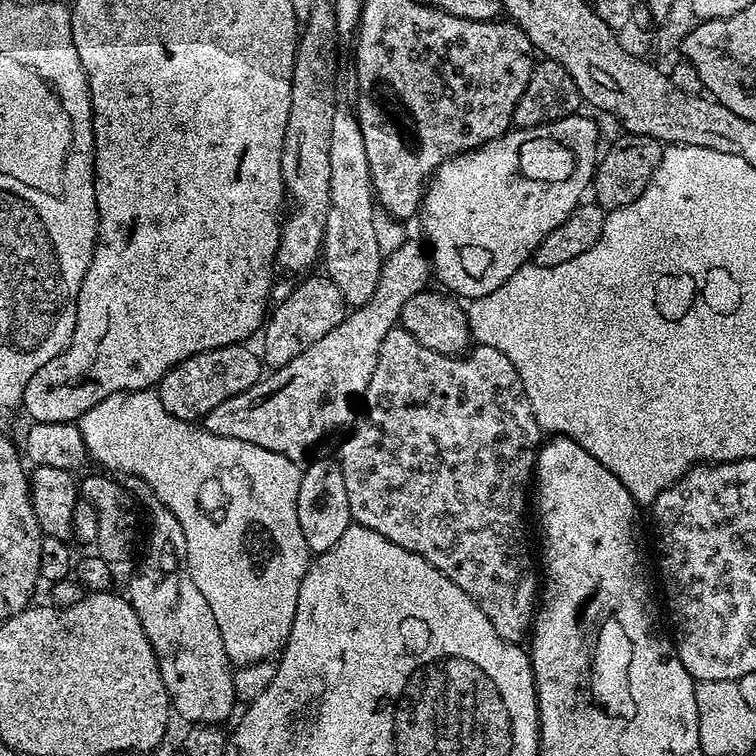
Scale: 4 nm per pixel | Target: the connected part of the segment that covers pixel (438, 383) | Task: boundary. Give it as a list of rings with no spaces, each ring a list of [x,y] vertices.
[[[401,326],[391,328],[382,338],[382,350],[378,354],[378,366],[374,366],[373,377],[362,397],[362,411],[357,415],[350,431],[343,437],[344,445],[340,448],[338,459],[342,478],[346,478],[346,498],[350,502],[350,514],[355,523],[366,526],[382,538],[390,538],[398,546],[426,558],[430,566],[437,568],[454,586],[461,588],[490,618],[490,626],[498,630],[503,640],[510,644],[520,644],[529,635],[538,611],[538,568],[528,564],[528,532],[524,529],[524,503],[530,496],[530,485],[534,480],[536,454],[542,443],[542,433],[534,418],[534,410],[530,406],[530,398],[526,398],[526,390],[522,386],[522,378],[518,378],[518,370],[514,370],[514,362],[502,354],[502,350],[494,350],[494,346],[476,344],[467,354],[448,355],[436,353],[422,346],[414,335]]]

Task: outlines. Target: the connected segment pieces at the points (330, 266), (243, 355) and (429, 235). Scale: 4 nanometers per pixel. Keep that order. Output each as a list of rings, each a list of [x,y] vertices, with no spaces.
[[[344,100],[337,101],[334,118],[331,119],[330,204],[321,248],[322,265],[325,266],[323,269],[325,275],[341,290],[345,303],[351,307],[360,307],[377,290],[383,255],[374,232],[376,199],[360,121],[356,117],[355,109],[344,103]]]
[[[247,343],[231,344],[214,350],[206,350],[186,358],[160,379],[158,395],[162,406],[174,418],[189,422],[203,421],[216,406],[240,391],[249,390],[262,377],[262,360],[248,349]]]
[[[584,115],[567,116],[561,120],[555,120],[549,124],[534,126],[533,128],[509,130],[496,140],[486,142],[481,148],[474,149],[473,152],[464,152],[460,156],[452,156],[446,162],[442,162],[442,166],[438,166],[435,172],[432,173],[432,179],[428,181],[426,191],[420,202],[418,221],[420,220],[420,228],[424,231],[425,238],[423,237],[423,239],[430,249],[430,259],[435,279],[437,281],[440,279],[449,288],[444,287],[453,297],[463,298],[462,296],[465,296],[466,299],[464,300],[471,302],[490,294],[490,290],[498,290],[498,286],[502,286],[502,282],[506,278],[510,278],[510,274],[517,272],[523,264],[529,263],[535,257],[536,247],[539,246],[542,240],[552,230],[562,226],[566,222],[566,218],[570,218],[572,211],[582,203],[583,196],[580,195],[584,191],[586,193],[589,191],[592,177],[596,175],[598,149],[601,147],[600,132],[596,129],[595,122]]]

